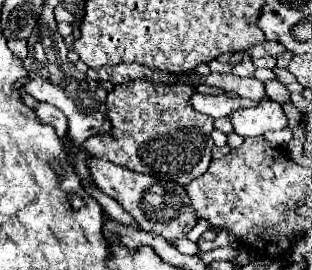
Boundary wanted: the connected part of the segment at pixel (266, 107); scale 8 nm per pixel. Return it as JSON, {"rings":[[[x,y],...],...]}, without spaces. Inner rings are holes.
{"rings":[[[270,98],[262,100],[256,108],[244,108],[244,112],[236,112],[236,116],[230,120],[234,124],[234,132],[244,138],[264,136],[268,130],[282,130],[288,126],[282,106]]]}

